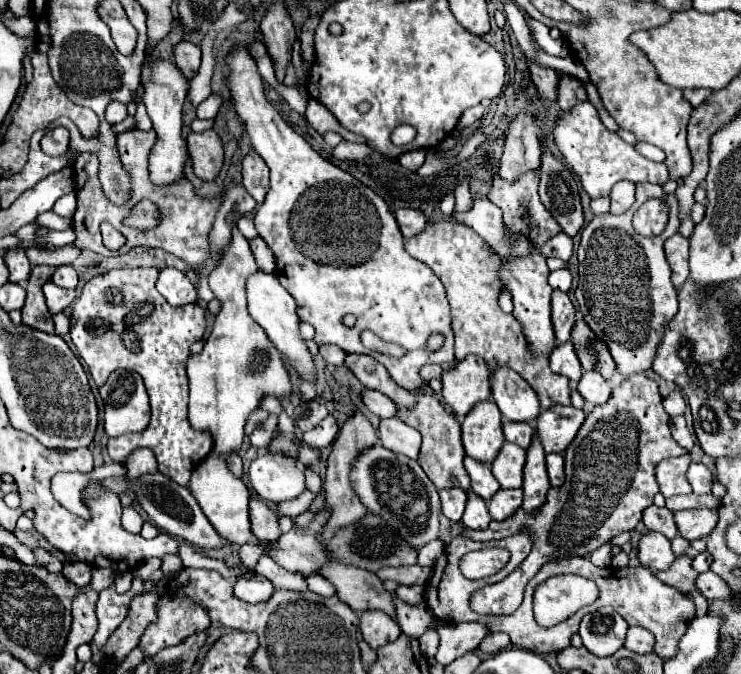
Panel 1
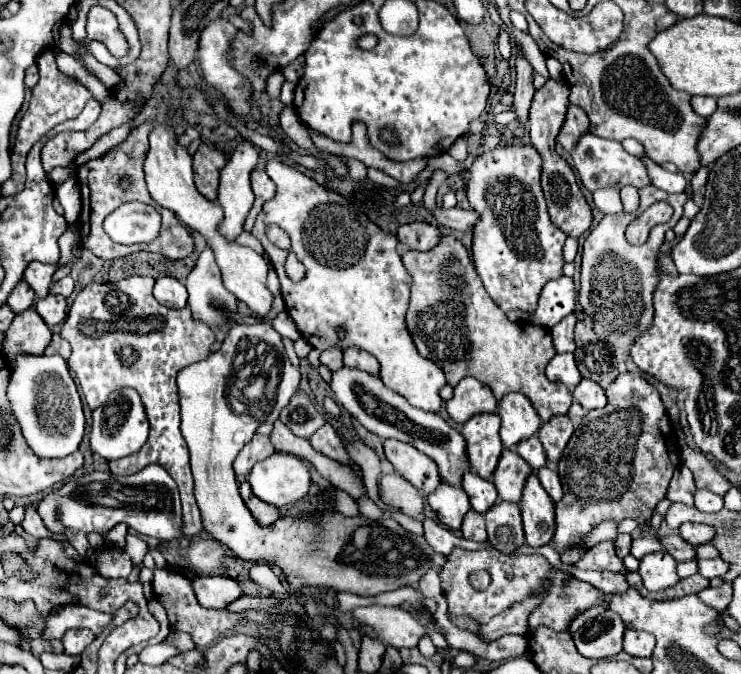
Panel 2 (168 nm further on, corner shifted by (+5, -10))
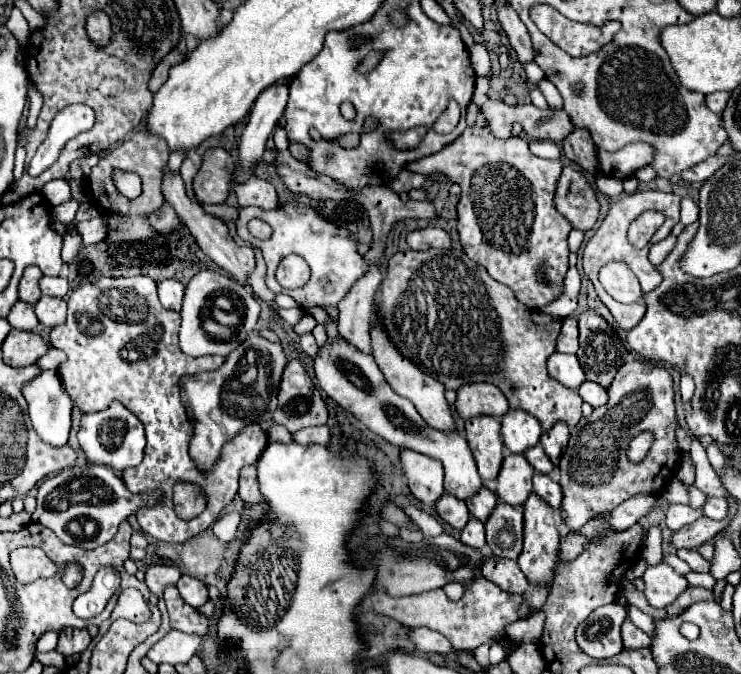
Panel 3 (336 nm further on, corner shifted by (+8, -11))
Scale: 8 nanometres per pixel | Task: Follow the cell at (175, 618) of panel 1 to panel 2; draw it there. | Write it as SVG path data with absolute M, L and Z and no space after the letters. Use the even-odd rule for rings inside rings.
M176 629L168 635L168 639L164 639L164 643L172 643L172 647L176 647L180 653L188 653L188 651L192 651L196 647L188 633L176 631Z

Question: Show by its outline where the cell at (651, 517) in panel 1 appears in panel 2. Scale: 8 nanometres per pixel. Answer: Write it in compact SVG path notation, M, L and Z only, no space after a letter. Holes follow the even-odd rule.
M660 535L658 537L662 547L676 559L676 561L688 561L688 559L696 559L694 557L694 547L690 543L686 543L680 535Z

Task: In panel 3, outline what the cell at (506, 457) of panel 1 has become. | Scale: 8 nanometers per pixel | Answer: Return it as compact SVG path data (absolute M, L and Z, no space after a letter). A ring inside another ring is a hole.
M509 454L503 460L503 468L497 476L497 496L511 506L521 506L531 494L533 474L535 468L523 454Z

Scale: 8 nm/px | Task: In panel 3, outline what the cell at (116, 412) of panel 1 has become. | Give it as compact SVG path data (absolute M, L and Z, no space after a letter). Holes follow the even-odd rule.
M113 402L103 412L83 414L77 438L79 438L79 446L83 448L87 460L93 464L105 464L115 470L125 470L125 468L141 464L143 460L143 450L145 450L143 424L137 420L135 414L131 414L119 402Z

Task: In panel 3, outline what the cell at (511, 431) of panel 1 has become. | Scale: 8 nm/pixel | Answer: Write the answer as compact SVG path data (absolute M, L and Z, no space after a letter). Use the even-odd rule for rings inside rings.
M537 444L537 446L531 448L531 450L527 450L527 452L525 452L525 458L527 458L529 464L531 464L537 472L541 472L541 474L549 474L549 472L553 470L553 464L551 464L551 460L545 456L541 444Z

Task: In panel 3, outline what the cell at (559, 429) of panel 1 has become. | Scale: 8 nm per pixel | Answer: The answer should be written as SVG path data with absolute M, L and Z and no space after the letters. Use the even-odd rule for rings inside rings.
M557 422L549 432L543 432L541 446L547 452L549 460L557 466L561 460L561 452L565 450L565 444L569 442L569 426L565 422Z

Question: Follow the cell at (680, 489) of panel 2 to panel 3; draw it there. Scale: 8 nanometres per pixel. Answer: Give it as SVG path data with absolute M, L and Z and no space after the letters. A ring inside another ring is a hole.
M687 486L687 490L689 490L691 506L693 506L693 508L703 508L705 502L707 502L707 496L705 496L699 488L695 488L695 486Z

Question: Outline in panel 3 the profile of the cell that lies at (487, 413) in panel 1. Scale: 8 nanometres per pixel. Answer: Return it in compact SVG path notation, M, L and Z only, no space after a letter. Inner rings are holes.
M475 416L465 422L467 442L485 482L495 480L503 462L503 440L499 434L501 420L493 416Z

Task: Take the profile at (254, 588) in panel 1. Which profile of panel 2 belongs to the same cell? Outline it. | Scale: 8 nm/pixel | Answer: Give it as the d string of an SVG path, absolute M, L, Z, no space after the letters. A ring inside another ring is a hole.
M196 577L194 581L194 591L196 597L200 601L200 605L208 607L208 609L224 609L228 607L232 601L240 599L242 587L228 577Z

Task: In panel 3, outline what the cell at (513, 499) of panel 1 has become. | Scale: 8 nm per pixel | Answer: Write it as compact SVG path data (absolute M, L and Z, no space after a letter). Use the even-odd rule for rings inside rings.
M499 504L485 522L487 544L497 558L517 560L523 548L523 512L509 504Z

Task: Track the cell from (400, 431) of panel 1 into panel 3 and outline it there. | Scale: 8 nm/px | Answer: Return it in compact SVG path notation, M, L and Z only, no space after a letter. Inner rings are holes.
M413 450L401 452L401 462L409 478L409 488L417 500L423 504L435 504L443 490L443 464L435 458L417 454Z

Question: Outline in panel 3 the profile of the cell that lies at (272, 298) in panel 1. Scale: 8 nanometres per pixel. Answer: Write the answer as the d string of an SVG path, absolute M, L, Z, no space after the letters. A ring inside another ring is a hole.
M169 170L165 172L165 176L163 176L163 196L165 196L167 202L171 202L171 206L175 208L175 212L181 216L181 220L185 222L185 226L189 228L191 236L197 240L197 244L201 246L201 250L203 250L215 264L219 264L221 268L225 268L227 272L231 272L231 276L233 276L235 280L245 282L245 280L247 280L247 274L255 268L253 250L251 250L249 246L239 246L239 244L231 238L227 226L225 226L219 218L203 212L203 208L185 194L185 186L183 186L181 174L171 174Z

